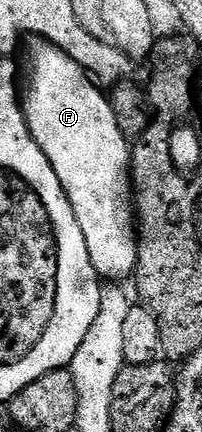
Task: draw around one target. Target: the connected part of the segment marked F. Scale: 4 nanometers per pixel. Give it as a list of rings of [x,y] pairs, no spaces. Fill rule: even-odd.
[[[34,39],[29,48],[29,89],[23,92],[25,121],[35,142],[47,154],[71,206],[79,218],[79,230],[87,238],[91,266],[105,282],[121,282],[124,276],[132,277],[137,270],[137,230],[135,209],[129,174],[130,141],[119,130],[109,97],[98,88],[84,70],[63,50],[46,40]]]

